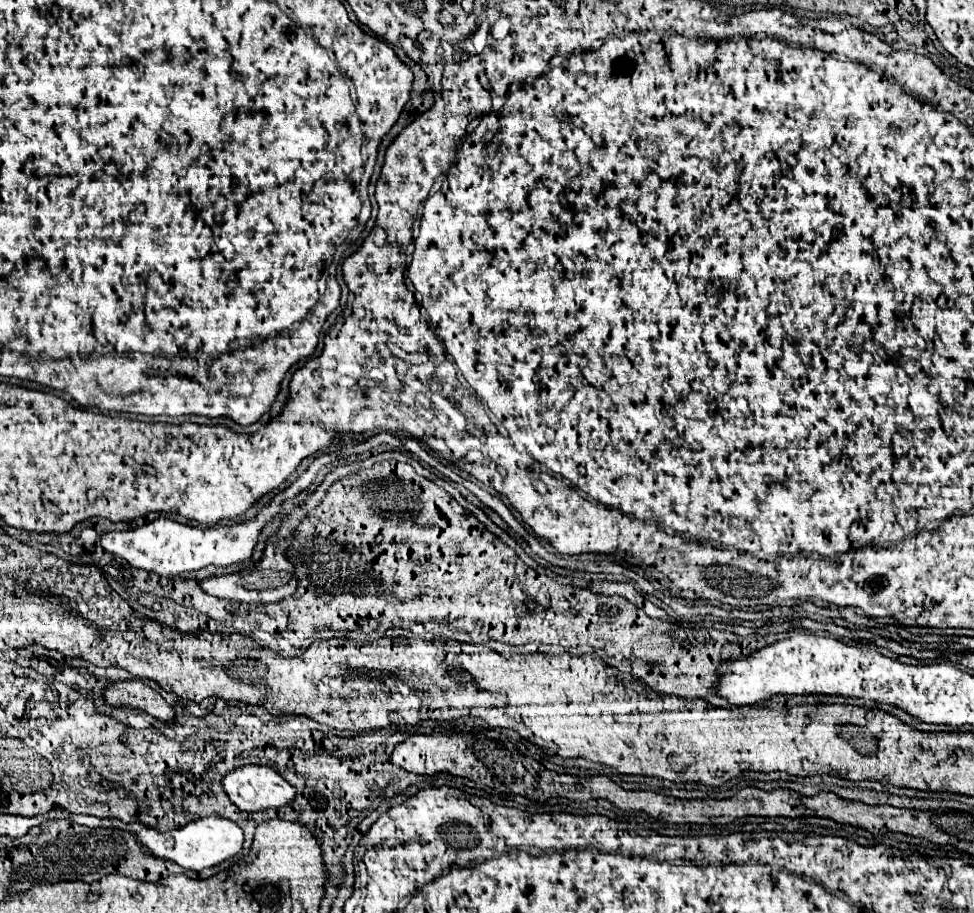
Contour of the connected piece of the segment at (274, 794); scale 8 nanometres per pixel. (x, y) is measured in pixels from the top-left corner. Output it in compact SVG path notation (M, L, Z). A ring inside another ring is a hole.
M244 765L232 769L222 777L222 789L240 811L264 811L264 809L280 807L284 803L290 803L296 795L292 785L268 765Z

